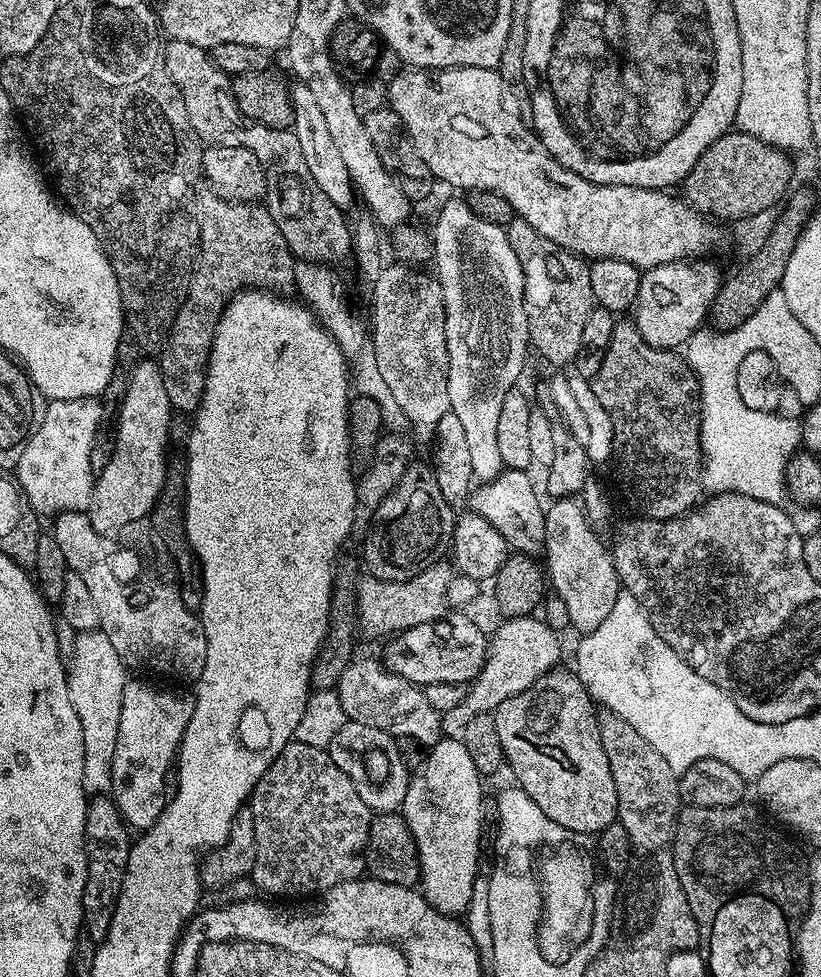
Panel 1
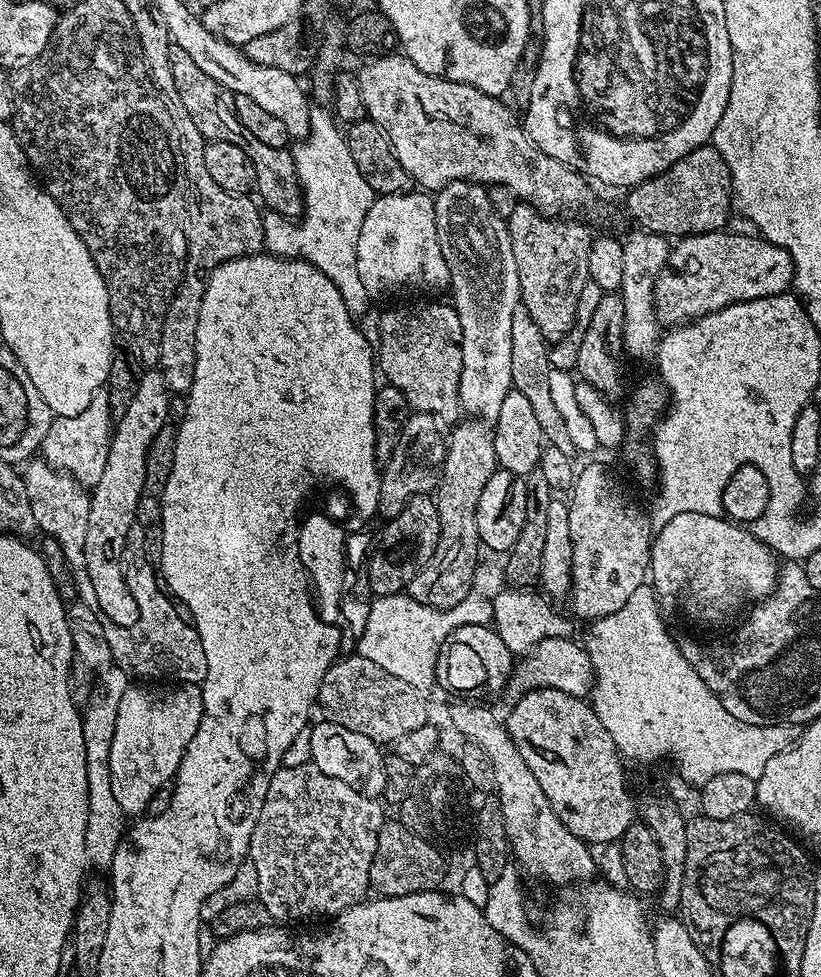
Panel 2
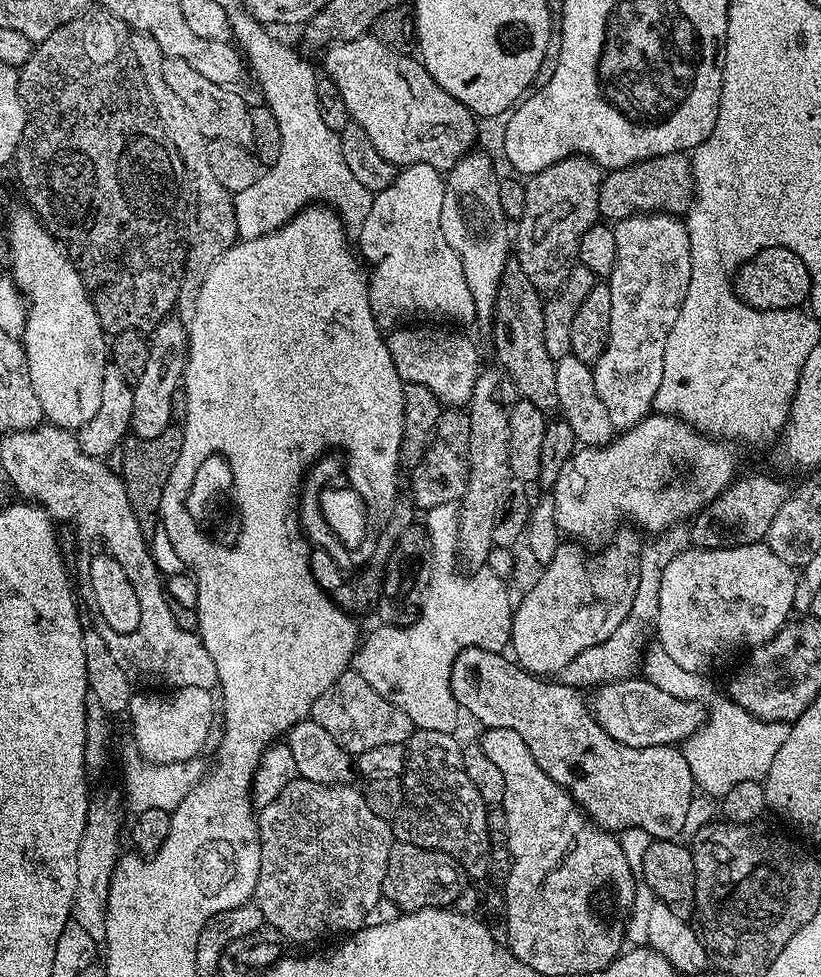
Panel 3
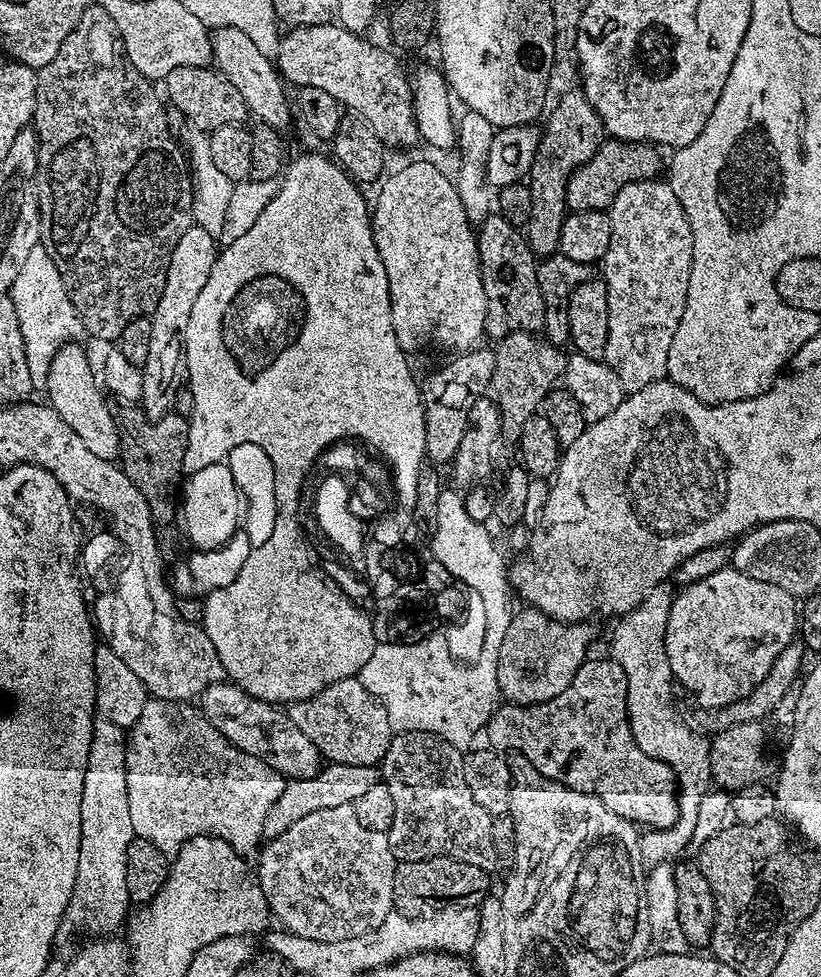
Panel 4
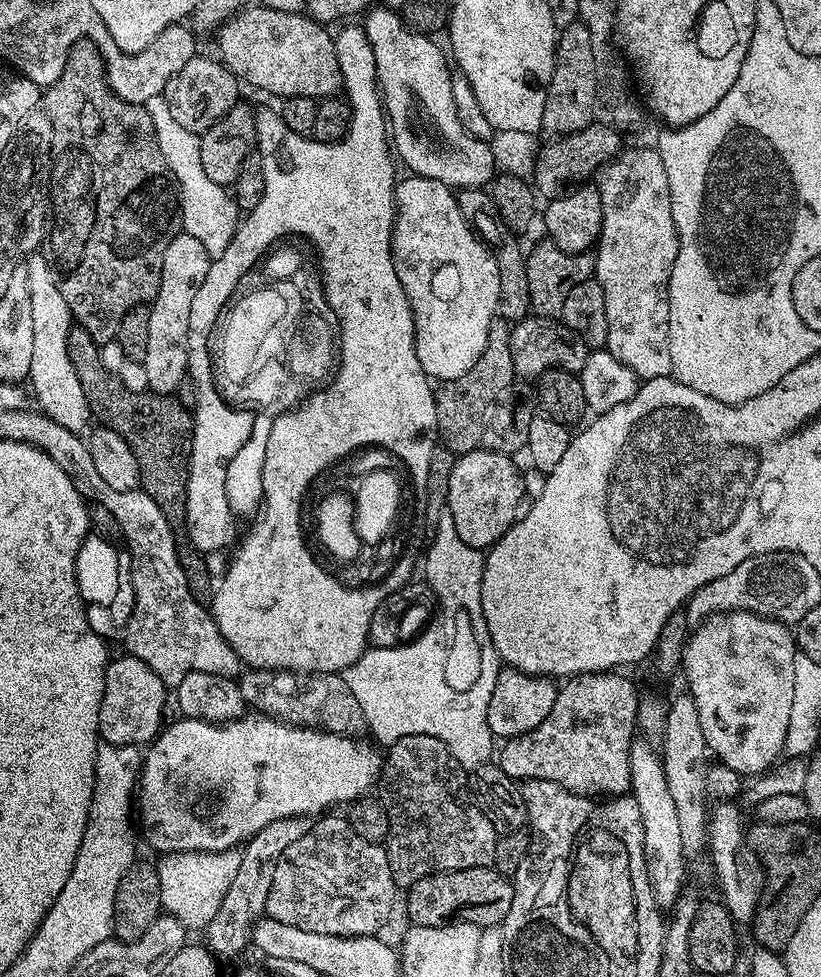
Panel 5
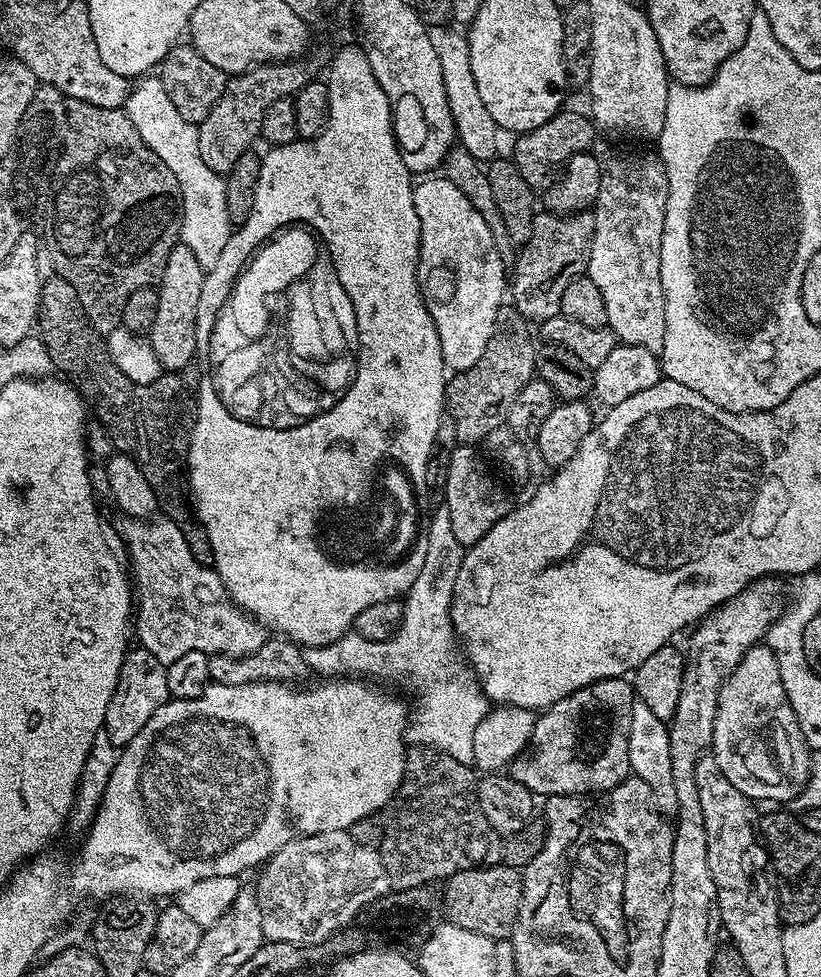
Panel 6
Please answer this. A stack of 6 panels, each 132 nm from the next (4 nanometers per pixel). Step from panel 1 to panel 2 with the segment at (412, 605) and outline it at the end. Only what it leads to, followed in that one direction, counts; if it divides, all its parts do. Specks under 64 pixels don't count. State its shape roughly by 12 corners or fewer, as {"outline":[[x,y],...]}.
{"outline":[[461,419],[434,496],[438,554],[407,595],[453,608],[482,559],[478,498],[498,465],[492,428]]}

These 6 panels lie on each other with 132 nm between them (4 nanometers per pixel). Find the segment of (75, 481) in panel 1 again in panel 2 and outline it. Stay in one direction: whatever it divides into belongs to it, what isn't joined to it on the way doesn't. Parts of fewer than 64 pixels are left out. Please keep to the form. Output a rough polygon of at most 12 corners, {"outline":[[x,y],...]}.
{"outline":[[107,391],[53,419],[42,459],[95,488],[110,454]]}

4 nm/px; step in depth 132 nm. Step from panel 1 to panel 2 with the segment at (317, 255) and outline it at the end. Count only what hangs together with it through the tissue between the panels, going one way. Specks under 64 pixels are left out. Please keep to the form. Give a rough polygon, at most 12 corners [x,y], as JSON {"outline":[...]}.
{"outline":[[170,48],[168,73],[205,141],[246,149],[263,207],[302,208],[291,151],[247,132],[232,92]]}

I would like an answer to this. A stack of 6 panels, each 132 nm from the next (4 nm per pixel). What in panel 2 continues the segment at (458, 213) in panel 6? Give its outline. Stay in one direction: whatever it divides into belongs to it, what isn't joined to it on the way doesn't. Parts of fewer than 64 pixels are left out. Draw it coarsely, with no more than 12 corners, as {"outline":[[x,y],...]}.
{"outline":[[427,191],[377,195],[357,248],[369,294],[444,288]]}

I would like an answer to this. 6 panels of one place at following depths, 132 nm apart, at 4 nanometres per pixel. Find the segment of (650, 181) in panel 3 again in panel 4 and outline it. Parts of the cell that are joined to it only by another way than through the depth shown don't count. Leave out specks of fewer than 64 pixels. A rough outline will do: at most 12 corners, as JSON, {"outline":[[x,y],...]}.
{"outline":[[605,139],[570,174],[569,212],[661,175],[659,147]]}

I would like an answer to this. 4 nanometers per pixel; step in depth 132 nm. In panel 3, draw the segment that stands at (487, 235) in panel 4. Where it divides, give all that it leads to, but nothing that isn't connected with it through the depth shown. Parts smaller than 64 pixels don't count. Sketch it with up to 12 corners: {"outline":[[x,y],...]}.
{"outline":[[514,258],[491,325],[513,389],[559,409],[544,300]]}

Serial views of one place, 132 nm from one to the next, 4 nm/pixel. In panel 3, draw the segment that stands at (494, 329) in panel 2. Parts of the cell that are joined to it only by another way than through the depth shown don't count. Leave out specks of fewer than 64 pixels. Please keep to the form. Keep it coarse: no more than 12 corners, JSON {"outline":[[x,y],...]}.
{"outline":[[491,158],[447,169],[442,234],[474,294],[475,323],[496,315],[510,222]]}

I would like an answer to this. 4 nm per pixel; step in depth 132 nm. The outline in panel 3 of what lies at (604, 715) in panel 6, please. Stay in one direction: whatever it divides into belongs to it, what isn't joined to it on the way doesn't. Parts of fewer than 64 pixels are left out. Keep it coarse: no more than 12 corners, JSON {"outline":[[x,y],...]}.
{"outline":[[520,667],[462,692],[509,728],[607,832],[676,840],[694,795],[683,751],[634,749],[575,687]]}

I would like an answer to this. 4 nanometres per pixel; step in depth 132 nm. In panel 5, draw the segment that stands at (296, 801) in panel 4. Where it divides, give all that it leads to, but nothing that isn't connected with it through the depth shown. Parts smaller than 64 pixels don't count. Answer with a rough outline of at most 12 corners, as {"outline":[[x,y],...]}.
{"outline":[[301,817],[276,819],[241,849],[237,873],[204,930],[230,958],[267,911],[274,870],[302,838]]}

